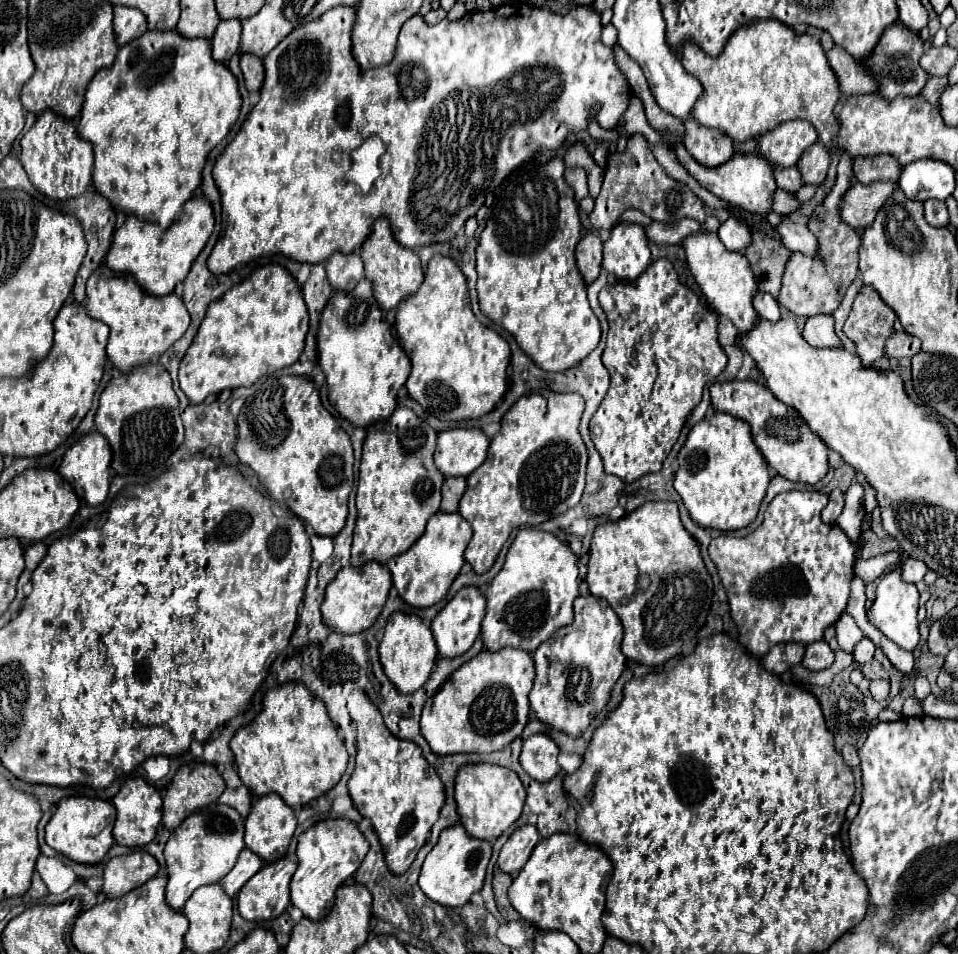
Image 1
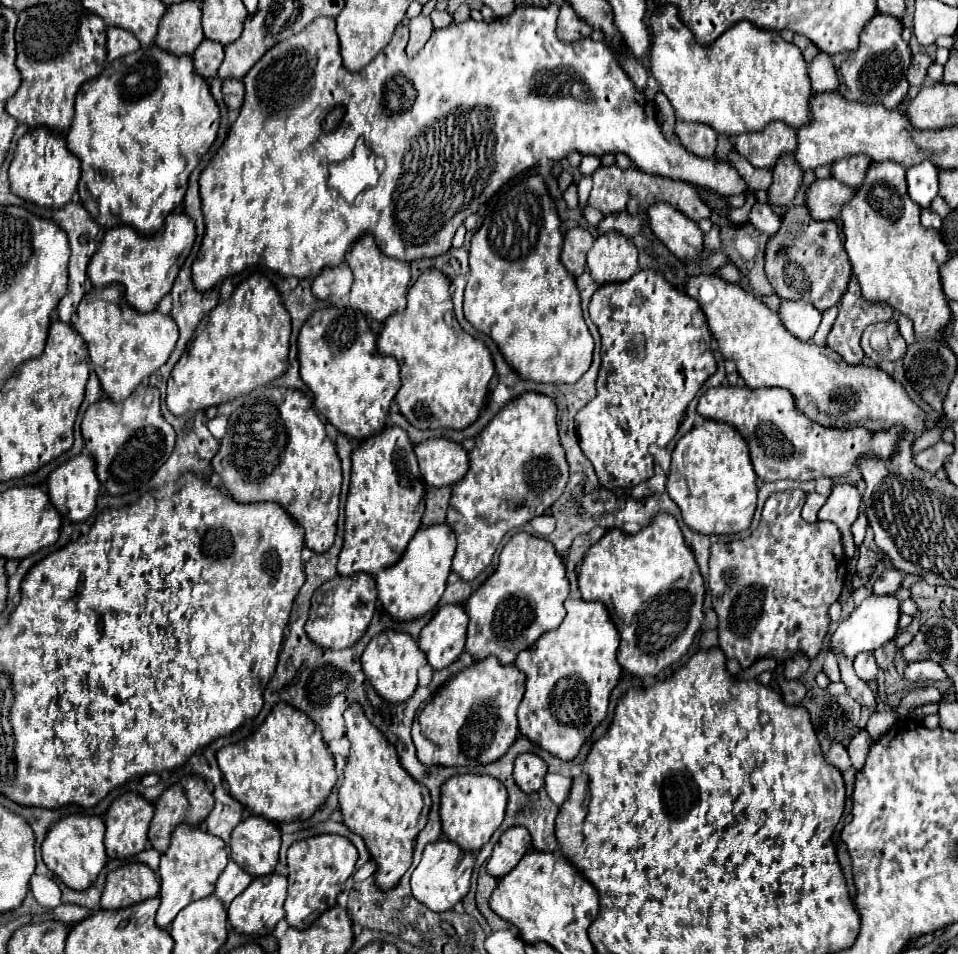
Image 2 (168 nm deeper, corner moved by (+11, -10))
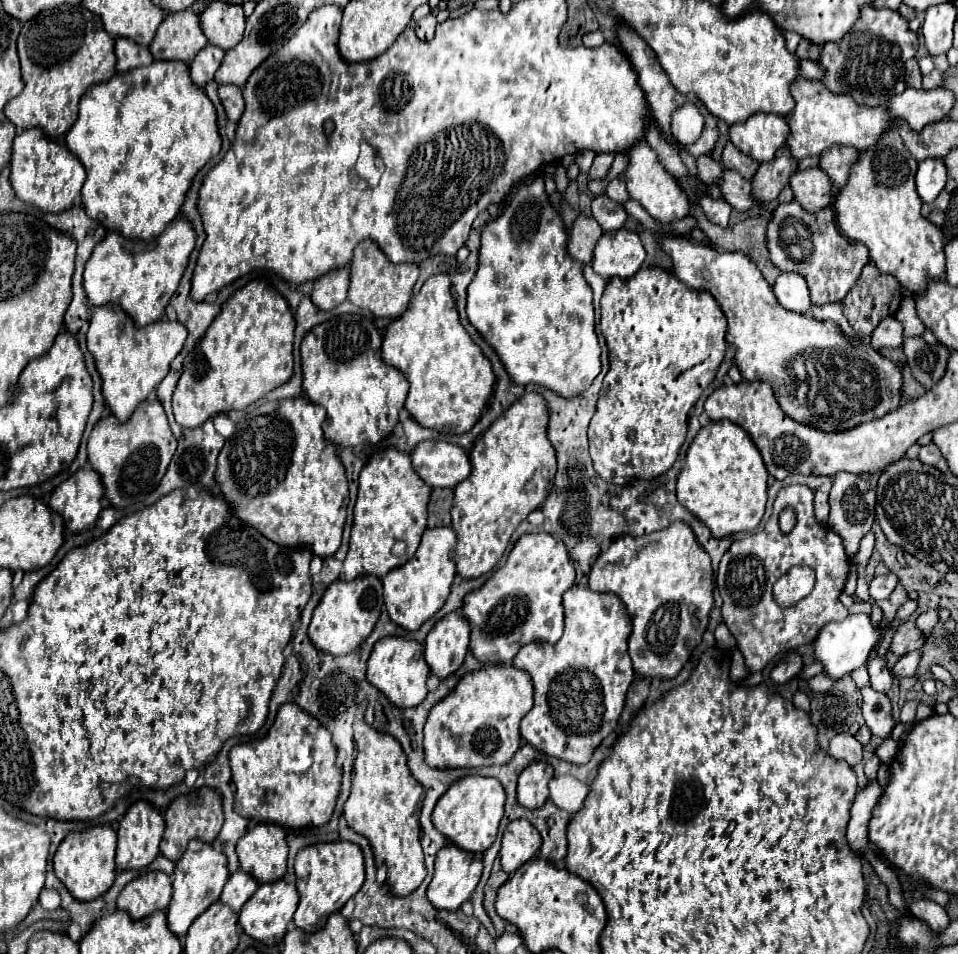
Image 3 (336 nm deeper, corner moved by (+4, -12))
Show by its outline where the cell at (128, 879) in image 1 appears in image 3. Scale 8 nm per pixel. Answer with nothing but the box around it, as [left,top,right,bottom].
[117,871,171,919]

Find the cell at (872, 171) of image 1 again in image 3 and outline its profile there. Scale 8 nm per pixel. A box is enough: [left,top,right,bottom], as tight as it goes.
[821,147,859,189]

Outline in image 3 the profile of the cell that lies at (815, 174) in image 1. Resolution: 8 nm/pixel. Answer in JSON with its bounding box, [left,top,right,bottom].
[751,147,797,203]

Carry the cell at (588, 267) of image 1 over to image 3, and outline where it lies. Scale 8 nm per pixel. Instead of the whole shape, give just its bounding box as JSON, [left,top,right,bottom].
[567,215,603,263]

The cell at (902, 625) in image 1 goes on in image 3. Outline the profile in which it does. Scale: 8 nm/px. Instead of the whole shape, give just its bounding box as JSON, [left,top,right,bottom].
[815,613,887,679]

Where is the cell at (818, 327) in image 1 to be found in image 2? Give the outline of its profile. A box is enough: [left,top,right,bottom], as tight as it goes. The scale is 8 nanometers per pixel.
[780,299,820,339]

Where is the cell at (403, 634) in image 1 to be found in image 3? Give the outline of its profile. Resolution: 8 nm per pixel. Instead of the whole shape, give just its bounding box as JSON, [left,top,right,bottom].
[367,637,429,707]

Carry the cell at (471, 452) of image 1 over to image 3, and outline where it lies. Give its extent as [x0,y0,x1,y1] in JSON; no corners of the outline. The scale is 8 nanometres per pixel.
[413,441,471,487]

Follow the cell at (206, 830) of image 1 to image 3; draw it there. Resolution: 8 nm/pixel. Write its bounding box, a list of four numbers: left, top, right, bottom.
[167,839,229,935]

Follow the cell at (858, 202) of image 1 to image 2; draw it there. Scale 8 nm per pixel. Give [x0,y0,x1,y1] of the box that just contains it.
[806,177,852,221]

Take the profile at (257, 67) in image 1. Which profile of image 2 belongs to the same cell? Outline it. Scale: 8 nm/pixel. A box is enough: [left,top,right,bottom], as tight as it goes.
[222,79,244,109]

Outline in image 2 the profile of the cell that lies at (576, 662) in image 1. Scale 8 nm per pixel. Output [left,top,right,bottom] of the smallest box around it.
[514,597,622,761]

